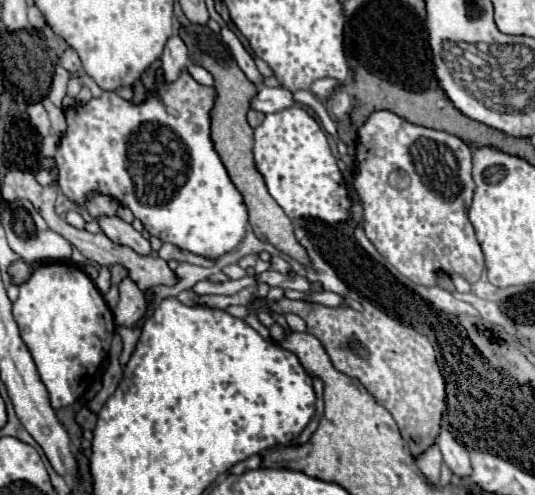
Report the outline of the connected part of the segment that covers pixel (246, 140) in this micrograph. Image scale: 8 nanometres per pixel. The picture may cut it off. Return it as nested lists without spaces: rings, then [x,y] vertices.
[[[201,26],[179,28],[179,36],[187,44],[187,48],[193,56],[193,62],[203,66],[205,70],[209,70],[215,78],[217,102],[215,102],[215,108],[211,114],[211,138],[213,138],[215,150],[221,156],[233,184],[237,186],[237,190],[245,198],[245,204],[249,210],[249,224],[251,224],[255,236],[263,242],[273,244],[277,250],[281,250],[289,258],[297,260],[299,264],[311,266],[307,250],[295,238],[293,222],[281,210],[281,206],[277,206],[277,202],[273,202],[273,198],[269,198],[269,192],[265,190],[265,178],[261,178],[261,174],[257,174],[257,166],[253,162],[253,128],[247,122],[247,112],[251,108],[253,94],[257,94],[257,86],[253,86],[253,82],[249,82],[245,78],[243,70],[237,66],[233,54],[227,52],[227,44],[221,40],[219,34],[211,32],[209,26],[205,26],[205,28],[201,28]]]

